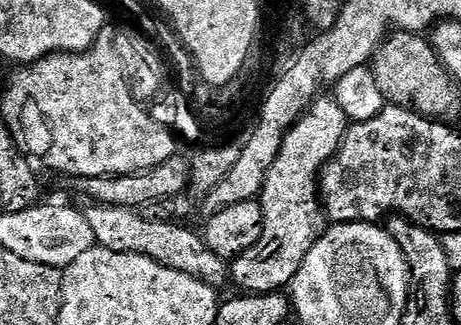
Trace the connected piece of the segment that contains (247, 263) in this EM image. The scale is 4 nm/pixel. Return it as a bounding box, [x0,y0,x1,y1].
[228,97,348,295]

